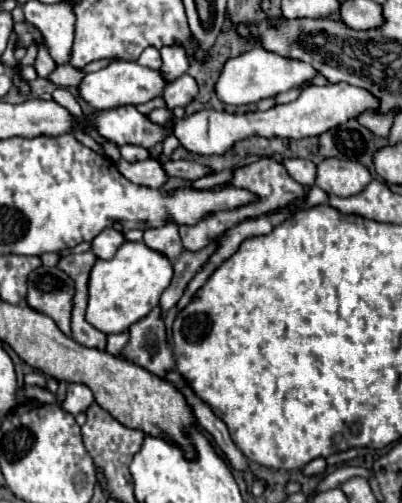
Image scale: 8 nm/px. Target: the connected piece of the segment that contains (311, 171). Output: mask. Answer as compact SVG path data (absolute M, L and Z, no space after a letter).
M292 158L292 160L282 160L282 166L286 172L300 182L302 186L312 186L316 178L316 164L312 160L302 160L302 158Z

